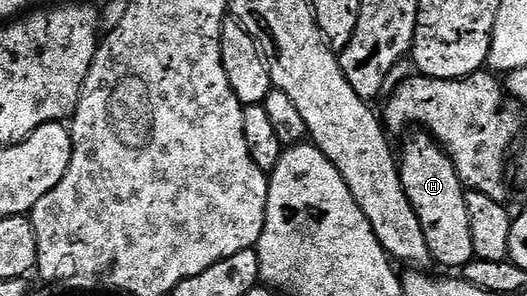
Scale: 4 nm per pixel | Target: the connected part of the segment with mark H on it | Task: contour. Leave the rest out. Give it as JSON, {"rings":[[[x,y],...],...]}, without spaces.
{"rings":[[[424,130],[414,131],[413,134],[405,153],[399,156],[401,185],[415,214],[419,214],[430,257],[445,268],[464,269],[475,259],[471,246],[469,207],[465,201],[467,189],[461,183],[453,160],[445,153],[445,149]]]}

